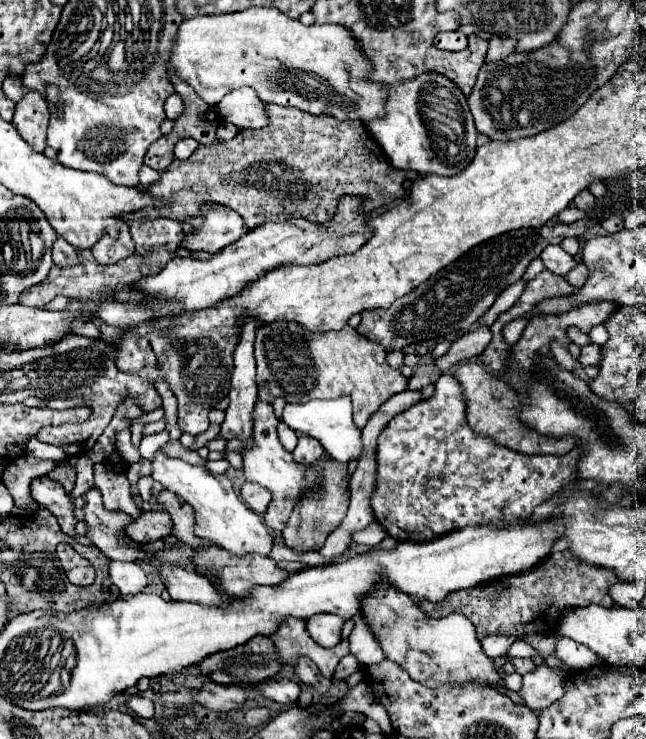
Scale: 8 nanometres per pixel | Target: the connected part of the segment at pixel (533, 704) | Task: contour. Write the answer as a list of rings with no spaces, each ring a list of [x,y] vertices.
[[[547,665],[535,667],[535,671],[523,675],[523,687],[519,695],[533,711],[541,711],[553,705],[565,693],[565,677]]]

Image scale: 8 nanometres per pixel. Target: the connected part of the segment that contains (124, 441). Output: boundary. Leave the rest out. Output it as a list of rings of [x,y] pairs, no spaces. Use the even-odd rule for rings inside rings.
[[[125,399],[119,405],[113,421],[107,425],[107,429],[99,437],[99,443],[109,455],[107,461],[123,463],[123,465],[133,465],[139,461],[141,455],[131,443],[131,419],[139,417],[141,413],[143,411],[135,405],[133,399]]]

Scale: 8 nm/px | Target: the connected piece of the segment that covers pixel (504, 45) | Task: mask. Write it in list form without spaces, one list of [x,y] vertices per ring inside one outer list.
[[[493,37],[489,41],[489,51],[487,51],[487,61],[501,61],[507,59],[509,53],[515,53],[517,41],[511,37]]]

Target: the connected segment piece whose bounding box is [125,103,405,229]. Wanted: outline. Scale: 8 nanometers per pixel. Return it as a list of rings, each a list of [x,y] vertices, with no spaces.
[[[273,103],[267,105],[267,115],[269,125],[263,129],[241,129],[231,141],[219,141],[213,147],[201,145],[199,151],[193,153],[187,161],[175,159],[169,169],[161,173],[161,179],[147,189],[155,199],[167,201],[167,205],[125,215],[125,221],[135,223],[159,217],[189,221],[201,217],[201,205],[219,203],[237,211],[249,229],[261,227],[261,223],[267,221],[279,223],[291,217],[301,217],[325,225],[337,213],[337,201],[343,195],[365,197],[367,205],[391,205],[405,195],[405,171],[391,167],[385,151],[381,151],[381,145],[373,139],[373,135],[369,135],[369,129],[363,121],[339,121],[331,115],[311,115]]]

